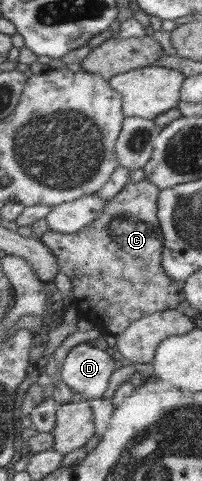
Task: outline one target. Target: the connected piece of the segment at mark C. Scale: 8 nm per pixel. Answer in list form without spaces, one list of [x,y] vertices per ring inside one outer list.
[[[144,179],[140,182],[130,182],[115,198],[112,198],[107,203],[107,212],[104,212],[96,221],[93,221],[83,230],[78,231],[78,233],[64,233],[50,228],[42,236],[43,241],[45,241],[59,257],[61,271],[67,273],[73,279],[75,285],[74,304],[77,306],[80,316],[92,323],[95,328],[100,329],[104,334],[114,334],[117,337],[126,332],[135,321],[166,309],[177,309],[180,303],[184,301],[184,294],[186,293],[185,280],[181,279],[180,281],[176,281],[168,277],[164,271],[164,244],[166,242],[164,241],[163,225],[159,218],[159,199],[162,191],[163,189],[159,185],[156,185],[153,181],[148,179]]]

